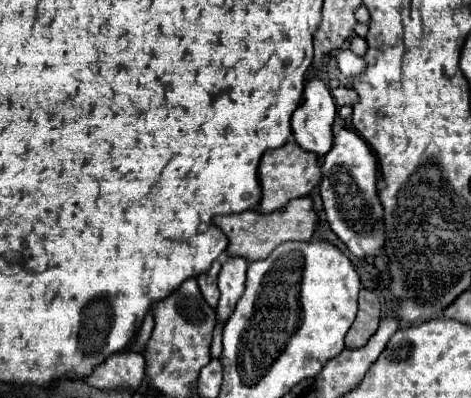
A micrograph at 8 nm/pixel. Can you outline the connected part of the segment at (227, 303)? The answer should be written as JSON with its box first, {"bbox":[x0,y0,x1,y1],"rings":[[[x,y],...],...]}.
{"bbox":[216,257,248,323],"rings":[[[230,257],[218,275],[218,287],[220,287],[220,301],[216,307],[216,319],[220,323],[226,323],[232,315],[238,299],[244,293],[244,281],[246,281],[246,269],[248,261],[242,257]]]}

